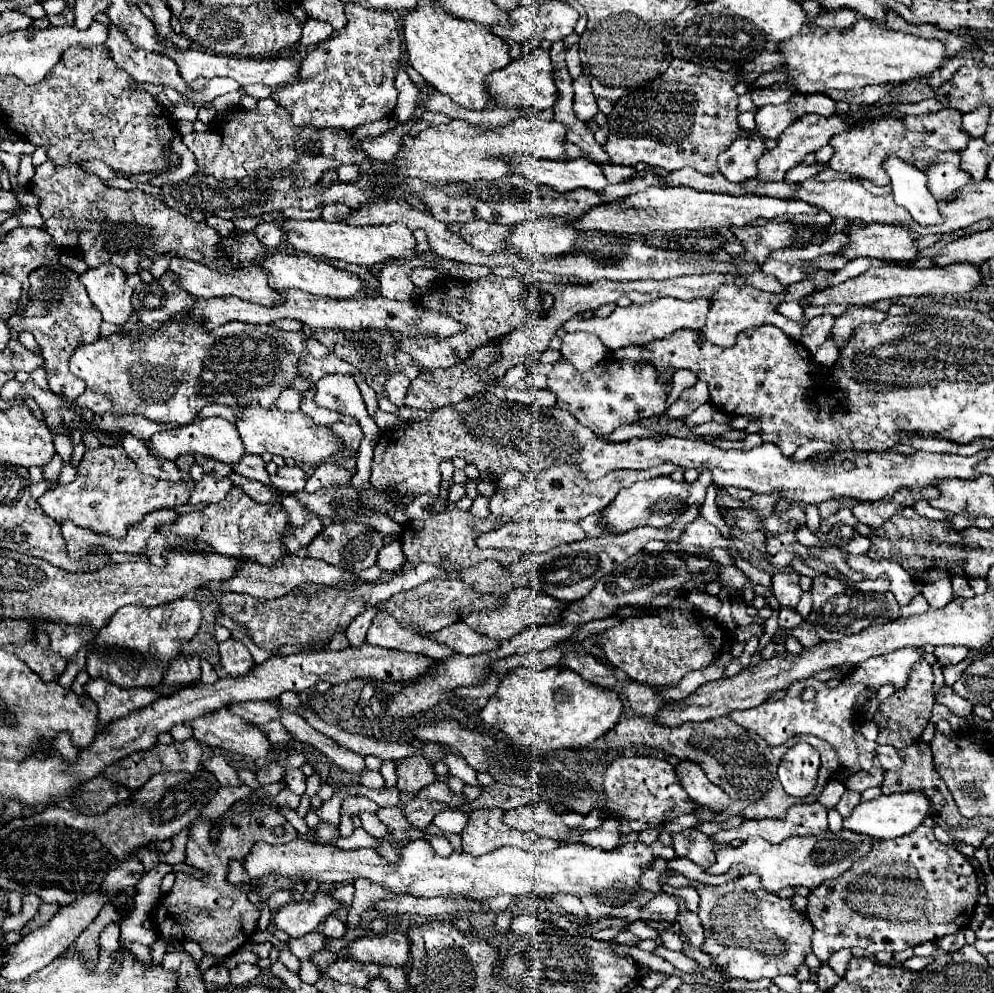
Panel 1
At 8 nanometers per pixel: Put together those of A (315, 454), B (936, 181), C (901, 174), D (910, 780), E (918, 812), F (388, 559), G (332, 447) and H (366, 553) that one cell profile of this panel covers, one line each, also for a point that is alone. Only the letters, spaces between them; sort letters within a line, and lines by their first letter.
A G
B
C
D
E
F
H

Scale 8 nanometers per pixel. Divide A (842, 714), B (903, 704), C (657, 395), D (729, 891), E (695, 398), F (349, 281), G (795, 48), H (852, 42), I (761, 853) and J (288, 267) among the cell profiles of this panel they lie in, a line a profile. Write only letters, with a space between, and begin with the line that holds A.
A
B
C
D
E
F J
G H
I

